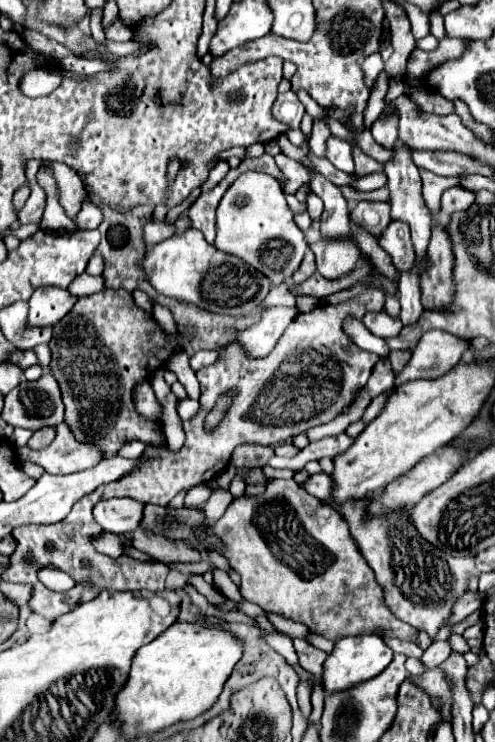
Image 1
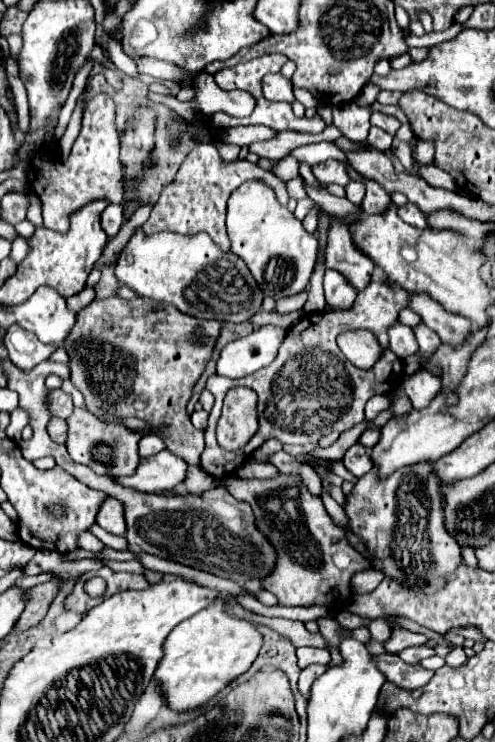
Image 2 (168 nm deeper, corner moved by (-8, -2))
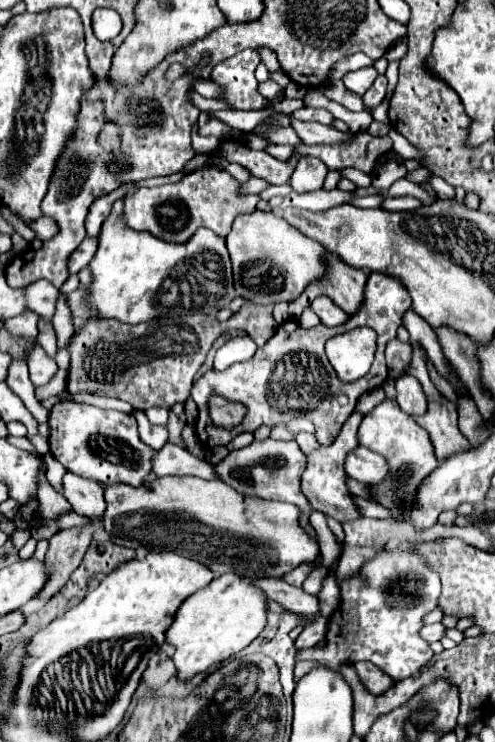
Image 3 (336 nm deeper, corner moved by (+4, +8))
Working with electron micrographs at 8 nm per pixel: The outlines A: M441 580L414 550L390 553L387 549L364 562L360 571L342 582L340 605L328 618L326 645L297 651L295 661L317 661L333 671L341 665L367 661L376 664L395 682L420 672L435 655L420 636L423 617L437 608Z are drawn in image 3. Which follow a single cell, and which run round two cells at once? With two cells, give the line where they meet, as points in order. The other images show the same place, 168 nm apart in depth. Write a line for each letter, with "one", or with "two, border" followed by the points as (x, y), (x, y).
A: one

